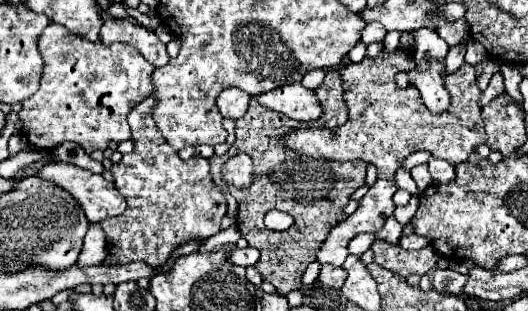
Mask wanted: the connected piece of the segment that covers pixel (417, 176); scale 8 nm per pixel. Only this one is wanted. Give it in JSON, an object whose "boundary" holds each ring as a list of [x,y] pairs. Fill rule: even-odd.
{"boundary":[[[426,163],[416,165],[410,173],[412,173],[412,179],[416,181],[416,185],[418,185],[418,190],[420,192],[423,193],[428,188],[428,185],[432,185],[432,175],[430,175]]]}

